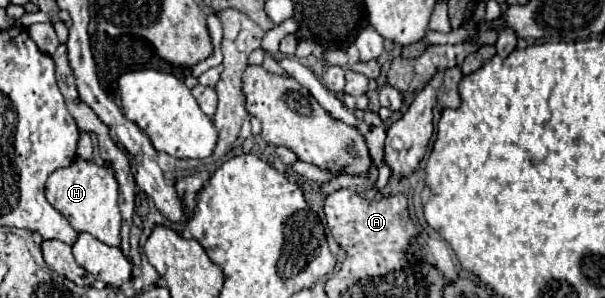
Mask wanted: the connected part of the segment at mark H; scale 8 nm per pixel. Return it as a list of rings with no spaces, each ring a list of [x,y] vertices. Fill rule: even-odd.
[[[75,158],[69,168],[55,170],[45,186],[47,202],[61,212],[75,232],[89,232],[97,240],[107,246],[119,246],[121,242],[121,214],[119,214],[119,186],[113,172],[105,166],[97,166],[95,162]]]

